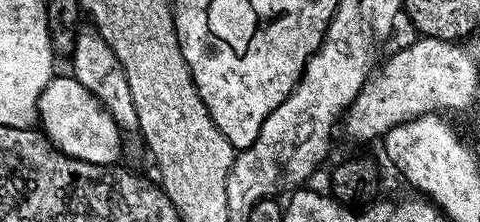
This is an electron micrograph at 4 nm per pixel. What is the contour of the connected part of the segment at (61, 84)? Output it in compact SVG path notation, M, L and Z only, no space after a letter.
M55 76L50 79L38 101L38 122L41 133L56 150L69 158L91 162L97 166L108 166L119 161L122 154L123 131L112 120L112 116L73 76Z

